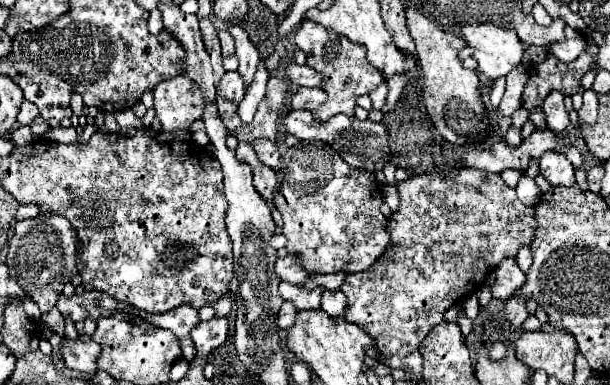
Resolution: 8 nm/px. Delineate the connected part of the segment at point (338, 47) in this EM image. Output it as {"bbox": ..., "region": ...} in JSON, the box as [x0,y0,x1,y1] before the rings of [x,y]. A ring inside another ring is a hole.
{"bbox":[294,21,384,121],"region":[[[314,21],[300,23],[300,27],[294,35],[294,43],[306,53],[306,65],[322,75],[322,89],[326,91],[328,97],[312,113],[318,121],[328,121],[330,117],[334,117],[338,113],[354,117],[356,99],[364,93],[370,93],[376,85],[380,85],[384,81],[382,73],[366,61],[366,51],[362,45],[350,43],[342,35],[336,35],[334,31],[328,31],[326,27],[320,27]]]}

